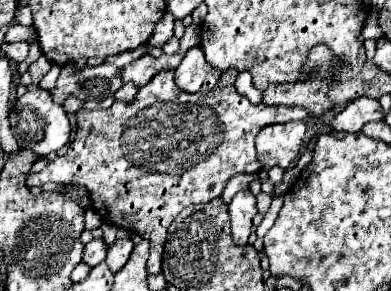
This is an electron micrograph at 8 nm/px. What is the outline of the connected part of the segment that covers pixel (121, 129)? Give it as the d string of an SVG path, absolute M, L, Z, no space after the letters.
M159 71L145 87L141 87L131 103L115 101L109 109L89 111L79 109L75 115L75 139L67 153L55 157L39 173L27 175L27 187L41 187L45 183L79 183L85 185L91 197L91 207L105 223L129 229L151 241L151 253L147 260L149 273L161 273L163 245L167 229L173 219L193 203L207 203L219 197L227 181L237 173L257 173L259 163L255 155L255 137L261 127L269 123L289 123L297 119L309 119L311 115L299 107L277 105L253 105L241 97L235 87L215 87L203 93L185 93L173 83L173 71Z

